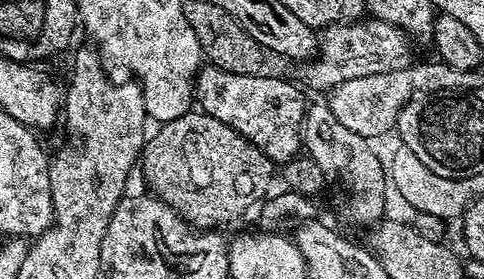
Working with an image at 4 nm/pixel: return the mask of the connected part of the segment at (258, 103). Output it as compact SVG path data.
M202 67L195 81L195 100L200 111L211 118L219 118L219 122L227 122L231 130L243 134L256 148L263 150L274 165L284 166L302 151L301 129L307 100L301 97L302 89L296 83L288 84L269 75L244 76L231 74L222 68Z

